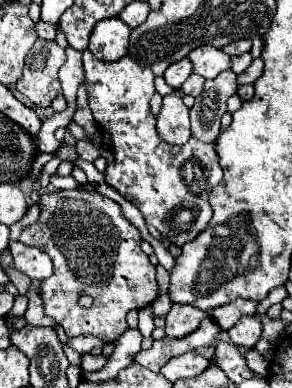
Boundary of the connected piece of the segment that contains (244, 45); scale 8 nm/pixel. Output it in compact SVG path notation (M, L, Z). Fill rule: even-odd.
M241 39L235 43L227 43L227 47L221 47L223 51L227 51L227 55L241 55L247 53L251 49L251 41L249 39Z

